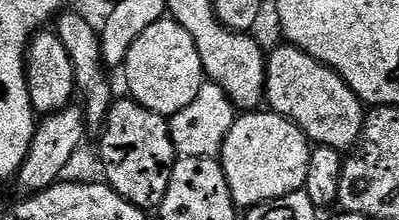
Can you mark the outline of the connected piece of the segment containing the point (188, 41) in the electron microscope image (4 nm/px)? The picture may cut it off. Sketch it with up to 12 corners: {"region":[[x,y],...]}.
{"region":[[171,17],[134,45],[127,94],[165,117],[206,81],[194,37]]}

